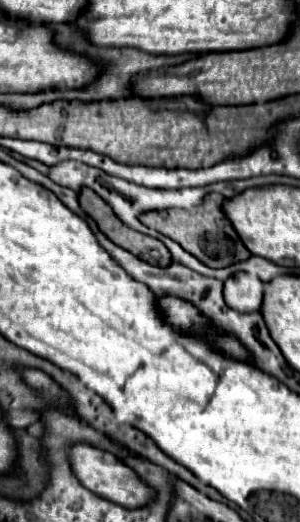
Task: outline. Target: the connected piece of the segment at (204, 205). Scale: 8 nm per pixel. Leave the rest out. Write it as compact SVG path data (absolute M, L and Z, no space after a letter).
M211 192L193 210L165 210L165 212L151 210L151 212L143 212L139 220L145 226L175 240L183 250L187 250L189 254L195 254L203 264L211 268L225 268L227 264L247 260L251 252L243 246L237 232L231 228L231 222L225 218L221 204L223 204L223 196L219 196L217 192Z

